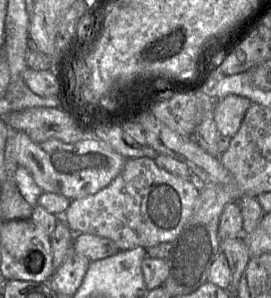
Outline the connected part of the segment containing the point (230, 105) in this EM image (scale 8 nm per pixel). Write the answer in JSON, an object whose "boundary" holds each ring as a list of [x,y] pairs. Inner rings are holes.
{"boundary":[[[228,95],[219,100],[214,112],[218,133],[223,137],[234,136],[251,104],[249,99],[238,95]]]}

